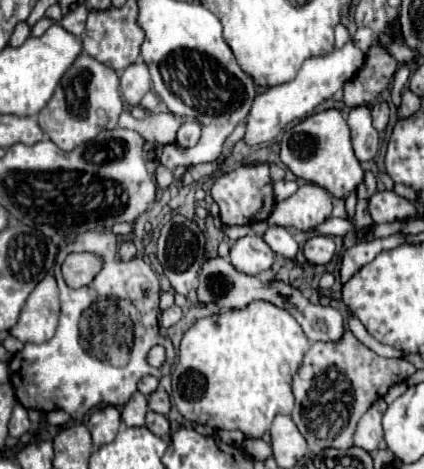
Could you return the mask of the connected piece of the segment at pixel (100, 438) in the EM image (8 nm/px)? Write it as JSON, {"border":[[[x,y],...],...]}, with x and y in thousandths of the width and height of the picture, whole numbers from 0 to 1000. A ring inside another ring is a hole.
{"border":[[[248,866],[248,870],[219,874],[210,887],[210,900],[205,900],[205,913],[219,930],[224,951],[243,951],[243,947],[267,942],[281,908],[285,908],[285,887],[271,866]]]}

